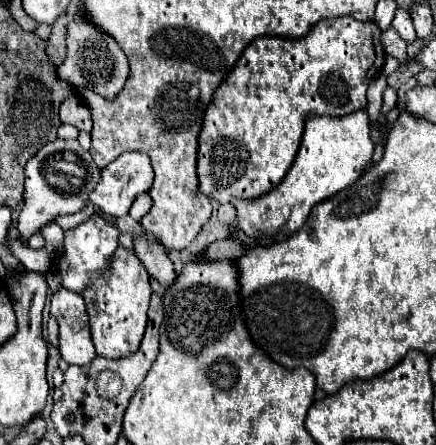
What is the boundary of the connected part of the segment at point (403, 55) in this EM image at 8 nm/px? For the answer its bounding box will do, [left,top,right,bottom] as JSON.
[381,27,409,69]

